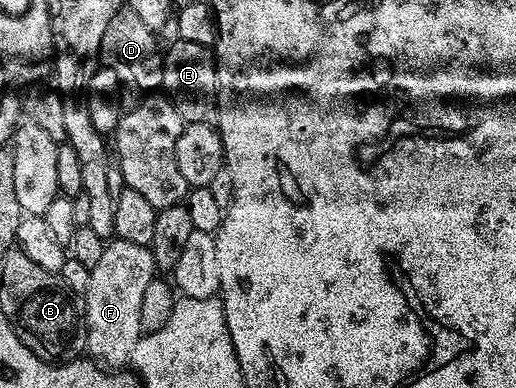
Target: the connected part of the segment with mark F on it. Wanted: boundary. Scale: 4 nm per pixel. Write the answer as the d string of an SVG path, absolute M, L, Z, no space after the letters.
M112 239L105 244L102 259L89 270L89 286L83 293L86 307L86 353L97 365L120 371L131 362L134 343L142 336L142 298L158 270L147 245Z

